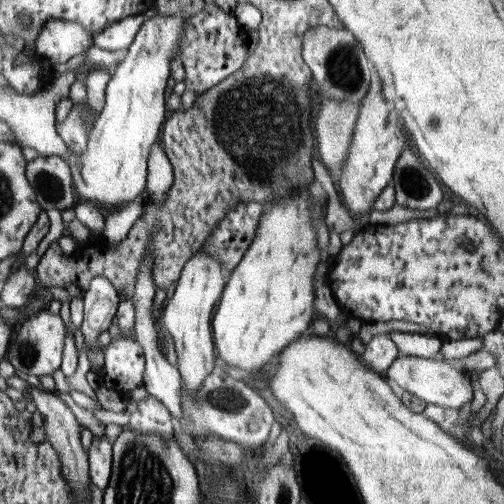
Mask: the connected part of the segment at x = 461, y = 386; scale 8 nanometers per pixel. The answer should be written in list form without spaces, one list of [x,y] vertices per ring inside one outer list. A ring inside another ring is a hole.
[[[399,356],[387,368],[387,377],[427,404],[460,409],[473,400],[474,389],[466,371],[455,367],[442,358]]]

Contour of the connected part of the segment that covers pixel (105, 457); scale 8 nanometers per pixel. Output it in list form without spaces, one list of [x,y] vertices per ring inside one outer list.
[[[106,436],[94,437],[87,448],[89,460],[89,477],[96,488],[105,489],[112,472],[113,444]]]

